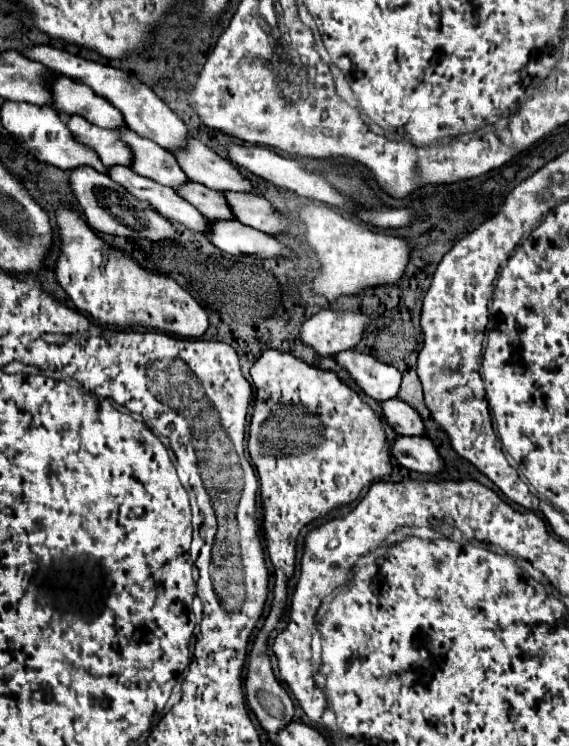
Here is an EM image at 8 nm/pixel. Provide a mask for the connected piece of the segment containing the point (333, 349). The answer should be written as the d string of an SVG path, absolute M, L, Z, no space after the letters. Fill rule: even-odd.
M320 310L302 322L300 342L312 348L318 356L334 356L360 342L366 322L368 316L364 314Z

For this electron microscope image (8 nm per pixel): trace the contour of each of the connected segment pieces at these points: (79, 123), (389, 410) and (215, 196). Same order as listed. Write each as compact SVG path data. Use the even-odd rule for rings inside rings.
M76 114L68 118L66 126L80 142L84 142L84 146L96 150L96 154L100 156L100 162L106 168L110 168L112 164L130 166L130 162L132 162L130 148L120 140L116 130L96 128L94 124L88 124L88 120L84 120L82 116L76 116Z
M400 398L384 400L380 402L380 406L382 406L384 420L394 428L396 434L402 434L402 436L422 436L424 434L422 418L418 416L416 410L412 410Z
M186 180L184 184L180 184L180 188L174 188L174 192L188 200L198 212L202 212L208 218L234 218L224 196L216 190L206 188L204 184Z

